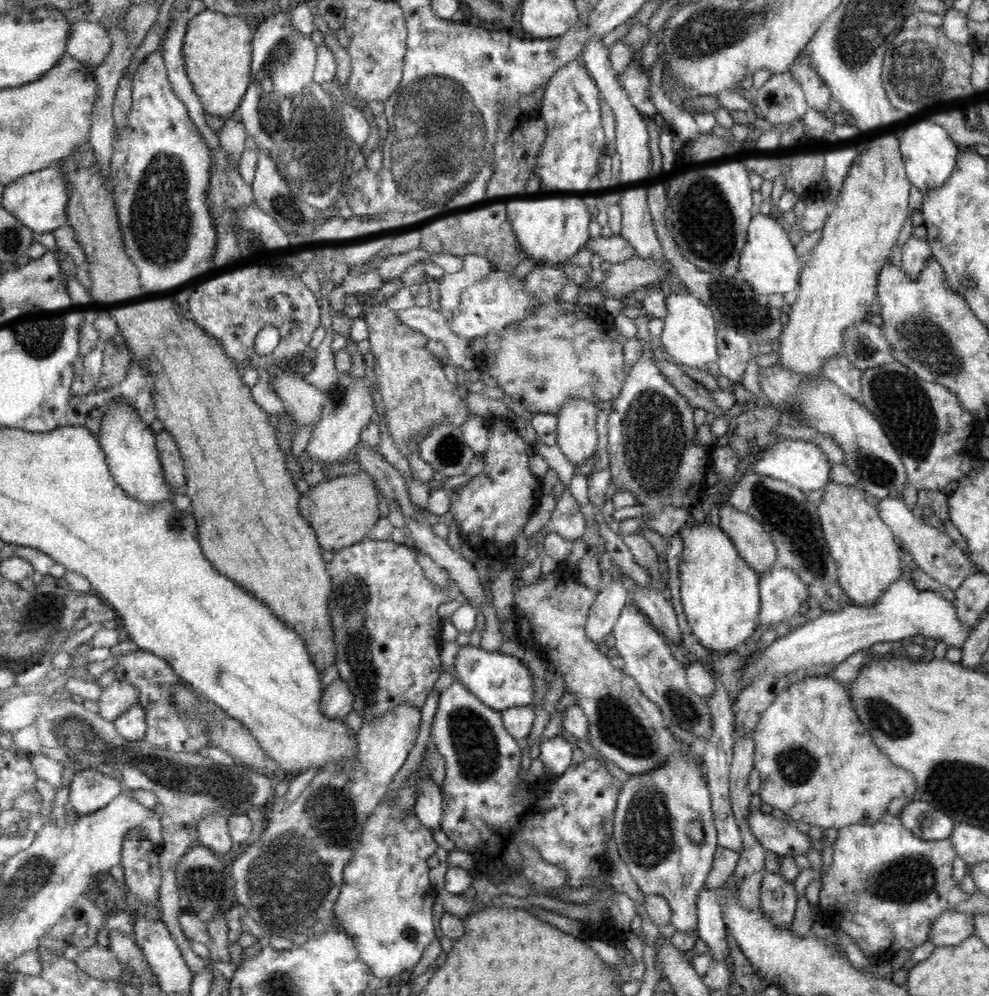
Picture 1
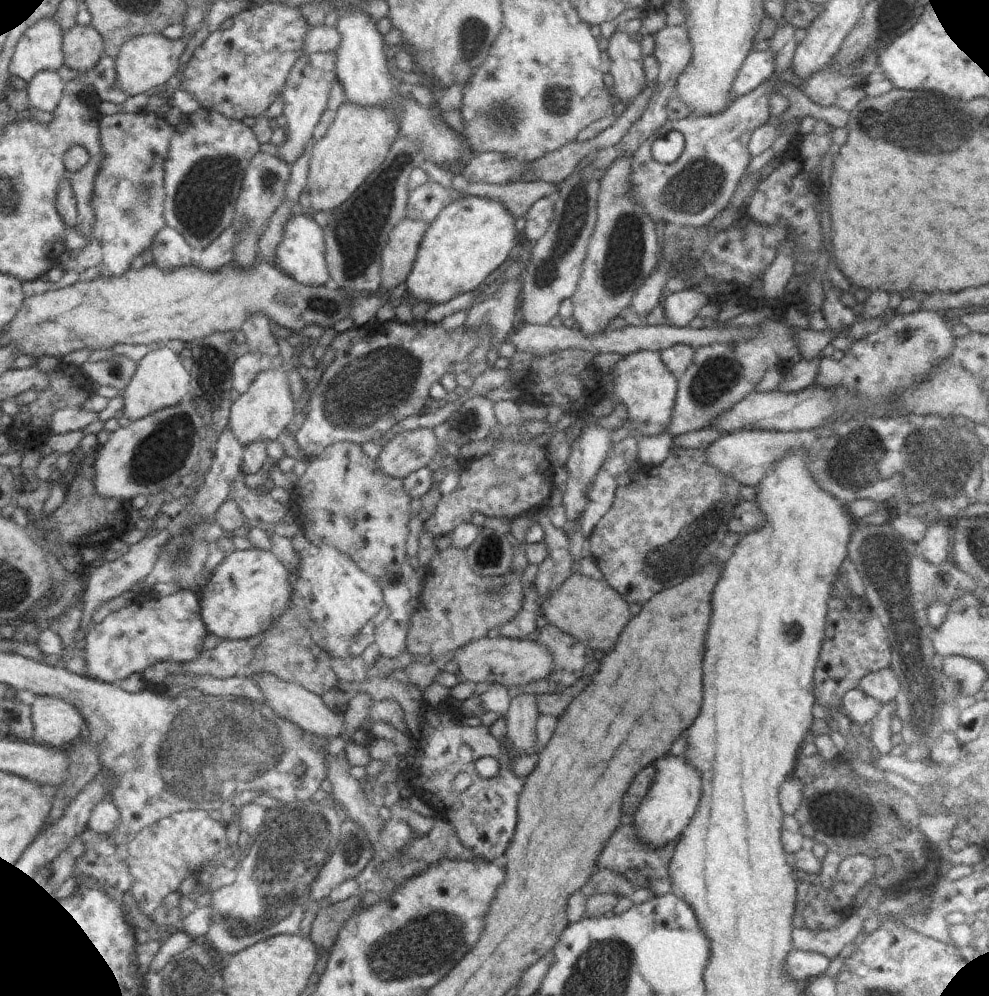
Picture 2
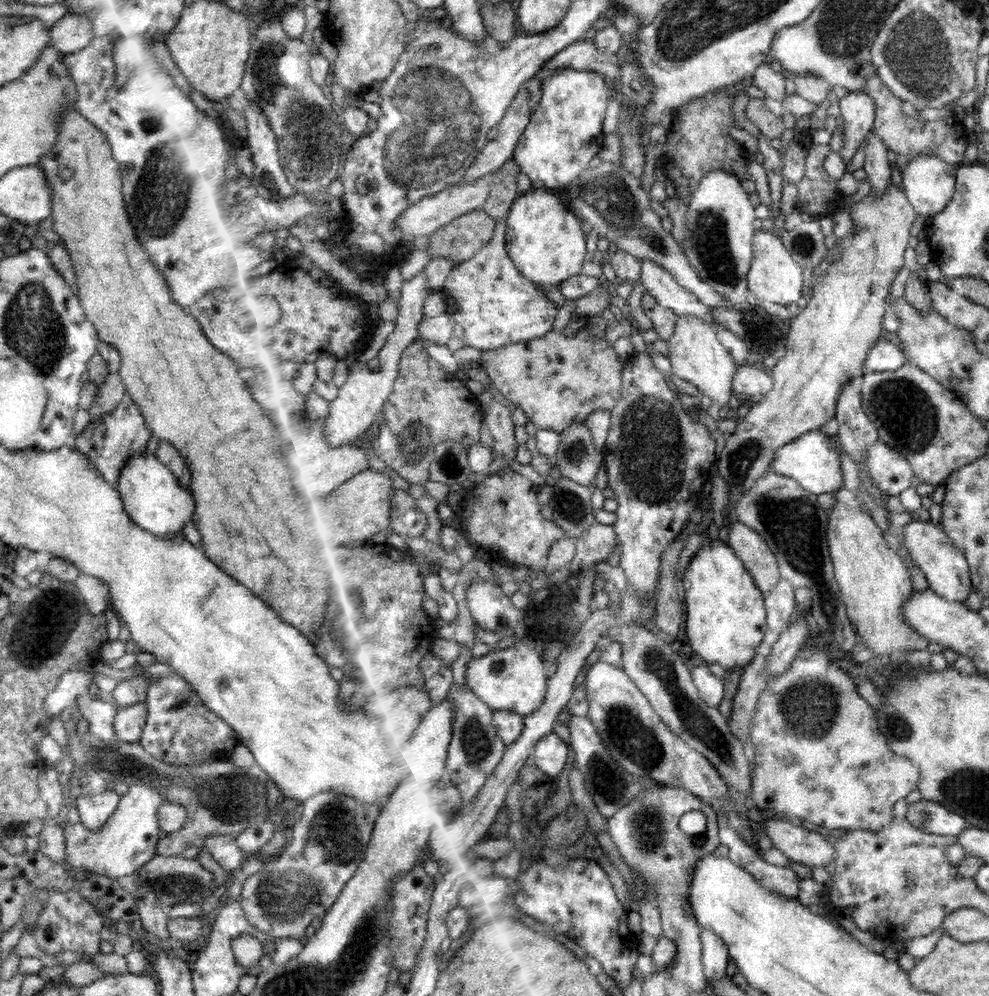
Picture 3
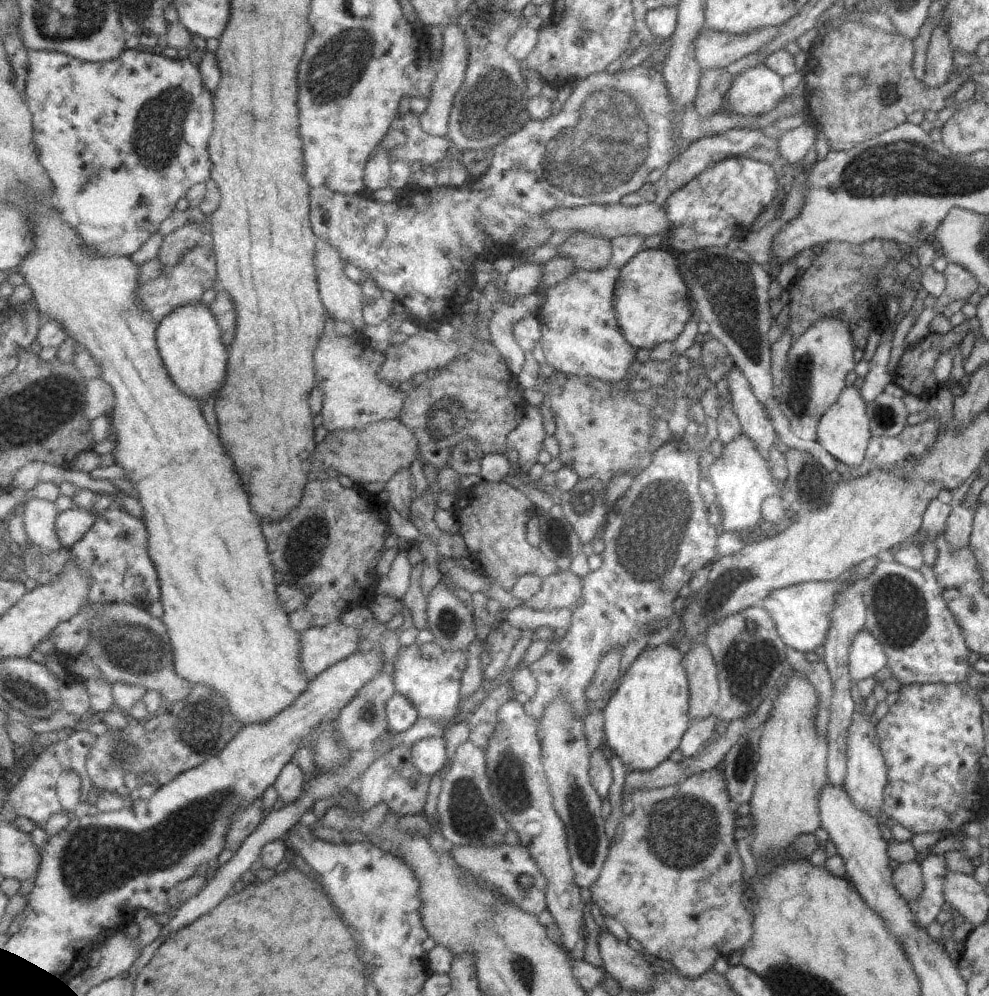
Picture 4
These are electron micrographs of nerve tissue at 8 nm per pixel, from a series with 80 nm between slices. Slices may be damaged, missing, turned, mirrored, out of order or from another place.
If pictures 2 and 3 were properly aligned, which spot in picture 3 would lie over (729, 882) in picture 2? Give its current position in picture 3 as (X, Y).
(47, 494)

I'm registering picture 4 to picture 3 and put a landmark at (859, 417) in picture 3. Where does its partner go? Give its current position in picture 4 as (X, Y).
(856, 594)

